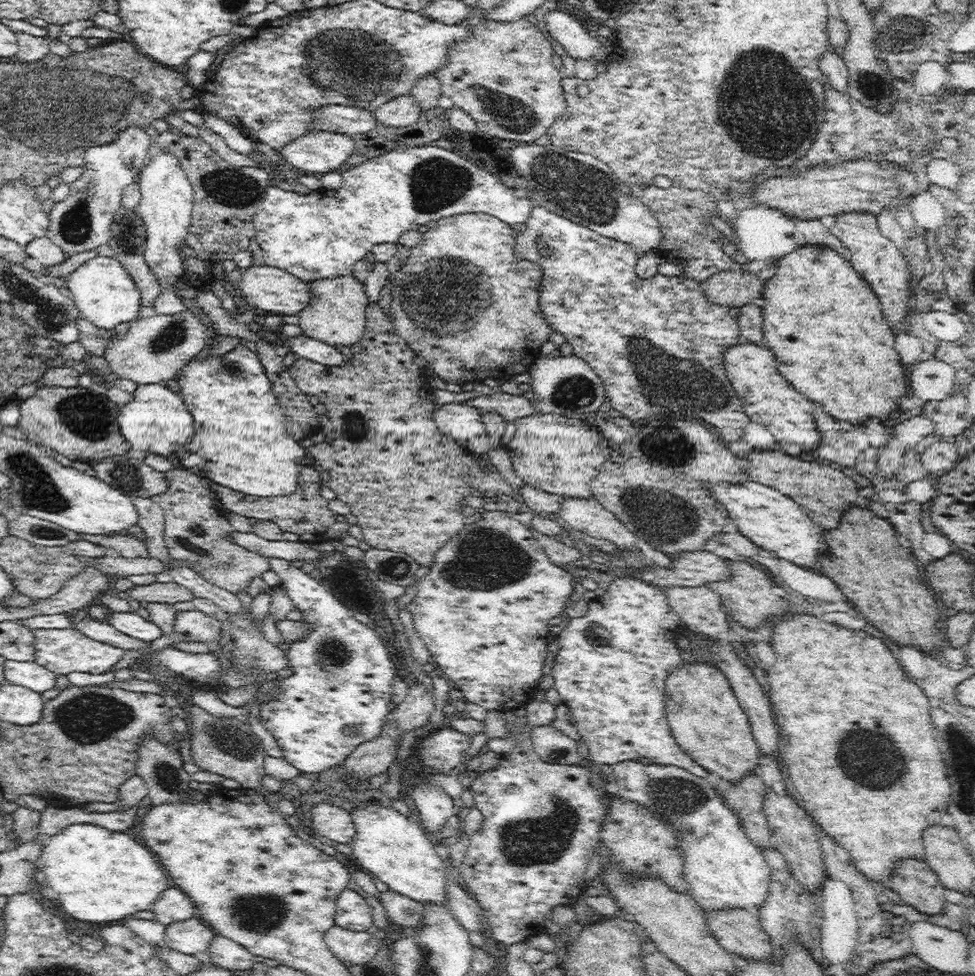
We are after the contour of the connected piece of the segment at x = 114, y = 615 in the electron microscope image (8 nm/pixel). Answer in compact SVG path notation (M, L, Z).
M132 610L128 612L111 612L107 621L116 628L116 630L132 638L137 638L138 640L152 642L163 635L163 632L161 632L156 624L140 617Z

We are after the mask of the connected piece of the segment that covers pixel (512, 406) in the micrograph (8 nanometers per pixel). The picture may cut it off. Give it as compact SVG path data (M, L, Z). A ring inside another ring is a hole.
M495 389L490 396L478 396L478 398L469 400L465 404L476 407L480 412L494 410L507 422L514 422L520 418L531 416L536 412L533 403L528 398L524 398L522 395L506 394L506 392L502 392L499 389Z

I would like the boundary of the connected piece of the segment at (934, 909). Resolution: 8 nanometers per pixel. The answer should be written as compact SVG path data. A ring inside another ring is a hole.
M923 859L900 860L892 874L891 890L922 914L945 913L944 886Z

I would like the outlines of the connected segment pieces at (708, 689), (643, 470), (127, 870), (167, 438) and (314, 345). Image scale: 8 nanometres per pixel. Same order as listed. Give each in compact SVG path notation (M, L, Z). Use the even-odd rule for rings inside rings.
M694 662L674 670L666 680L666 694L670 694L670 698L666 696L665 708L672 736L698 766L731 784L738 784L758 764L760 749L724 674L717 666Z
M628 436L622 438L618 444L620 448L610 447L610 458L598 470L598 474L591 480L593 497L606 509L612 512L618 521L624 524L638 539L644 540L656 550L672 557L678 552L694 552L702 548L710 539L721 535L722 529L728 524L730 518L726 508L712 495L710 486L690 479L686 474L674 476L678 472L664 472L662 468L652 468L650 460L640 460L626 452Z
M71 824L63 831L60 830L60 832L54 833L51 839L46 841L44 850L42 850L42 854L40 854L38 860L41 865L40 870L45 875L49 891L54 897L58 894L58 902L62 904L62 908L64 908L70 916L74 916L74 918L78 918L78 920L88 920L88 922L112 922L112 920L120 920L120 923L123 923L123 920L126 917L130 917L131 914L152 910L158 898L172 885L170 877L165 872L158 857L154 856L146 846L138 844L134 838L130 838L130 836L124 834L124 832L110 832L107 828L93 824Z
M165 383L140 385L134 392L134 400L119 408L119 428L124 439L132 445L123 457L142 459L148 453L168 457L184 448L195 434L193 419L175 385Z
M299 335L288 338L286 342L291 352L304 360L324 364L326 367L340 366L346 362L346 357L335 346L330 346L309 336Z

